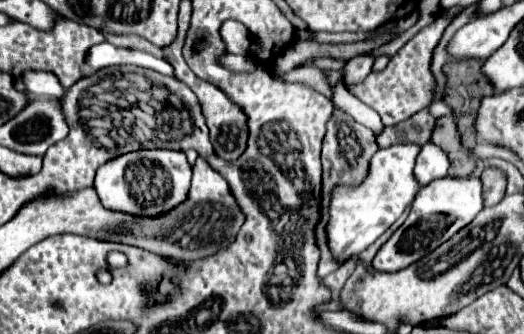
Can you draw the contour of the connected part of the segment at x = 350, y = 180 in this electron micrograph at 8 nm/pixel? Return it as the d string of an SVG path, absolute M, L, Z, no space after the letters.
M334 108L332 118L326 124L326 136L322 142L322 166L324 166L324 180L322 180L322 222L318 224L318 228L322 228L324 238L326 238L326 224L328 224L328 202L330 202L330 194L336 186L354 186L360 184L366 174L368 174L368 166L370 166L370 158L372 154L376 154L378 146L376 146L376 136L372 134L370 128L358 124L354 118L350 118L346 112L342 112L340 108Z

